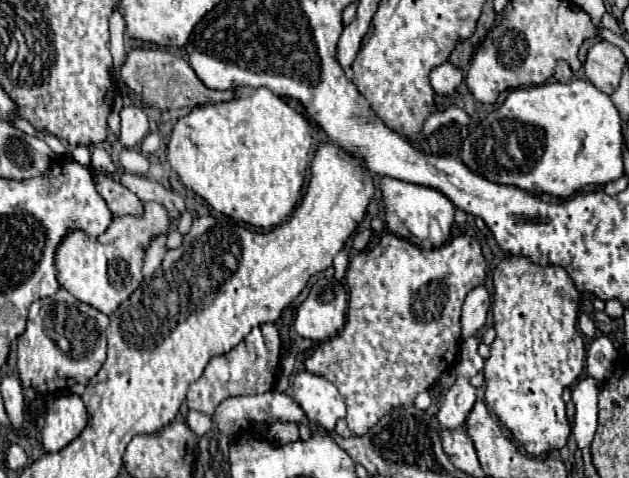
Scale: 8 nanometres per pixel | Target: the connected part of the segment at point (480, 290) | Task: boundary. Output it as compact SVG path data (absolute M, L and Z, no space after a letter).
M484 286L474 288L466 296L464 306L462 306L462 316L460 316L460 322L462 322L462 340L474 336L484 326L488 308L490 308L490 294L488 294L488 290Z

